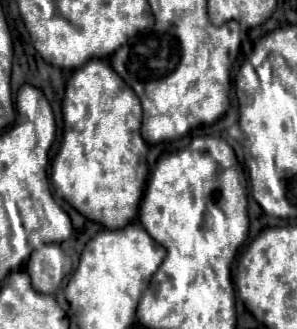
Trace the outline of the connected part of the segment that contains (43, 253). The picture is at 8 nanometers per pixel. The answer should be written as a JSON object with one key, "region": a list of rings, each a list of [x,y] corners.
{"region":[[[49,244],[33,250],[27,272],[35,290],[43,294],[55,294],[65,276],[65,252],[59,244]]]}

